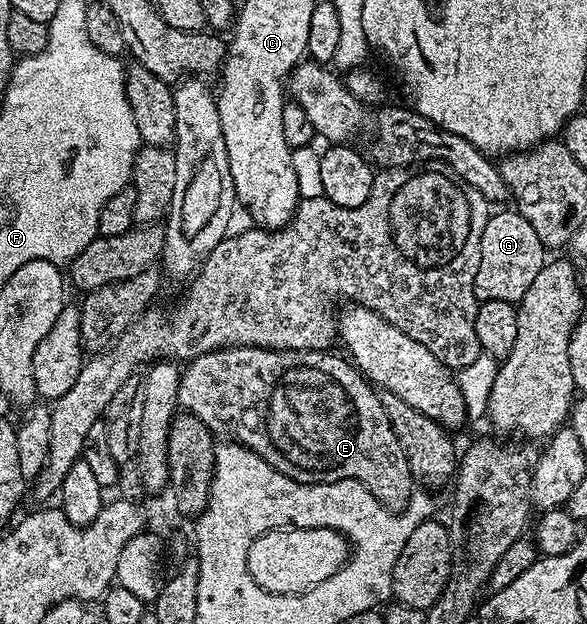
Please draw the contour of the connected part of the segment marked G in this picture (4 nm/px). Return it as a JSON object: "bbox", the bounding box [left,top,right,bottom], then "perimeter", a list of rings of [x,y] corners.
{"bbox":[473,210,547,304],"perimeter":[[[505,210],[494,211],[489,217],[487,226],[483,226],[483,238],[479,250],[479,270],[475,270],[473,289],[475,290],[475,298],[479,302],[490,300],[491,302],[517,304],[523,298],[523,294],[527,294],[531,282],[535,282],[539,270],[543,270],[543,266],[547,262],[547,250],[543,246],[543,242],[539,242],[539,234],[535,234],[531,222],[527,222],[527,218],[520,216],[516,210],[501,211]]]}

